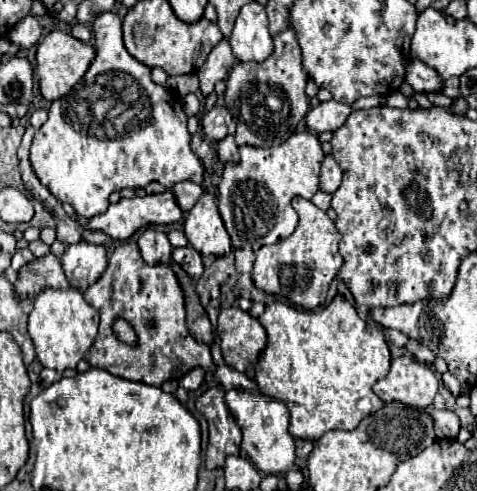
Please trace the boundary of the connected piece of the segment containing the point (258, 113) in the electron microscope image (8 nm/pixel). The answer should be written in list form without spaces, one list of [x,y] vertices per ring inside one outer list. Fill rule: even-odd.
[[[289,28],[275,36],[275,50],[265,62],[245,62],[237,64],[229,78],[227,78],[227,90],[225,90],[225,106],[233,114],[233,120],[237,124],[235,142],[237,146],[249,144],[249,146],[279,146],[295,132],[297,124],[305,118],[309,110],[309,98],[305,94],[307,84],[307,72],[303,68],[301,60],[301,48],[295,36],[295,30]],[[267,96],[279,96],[281,98],[281,110],[275,112],[267,106]]]

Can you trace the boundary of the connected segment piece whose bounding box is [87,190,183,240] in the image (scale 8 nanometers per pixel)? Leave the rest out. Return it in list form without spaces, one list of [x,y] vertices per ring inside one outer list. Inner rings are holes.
[[[165,190],[161,194],[145,194],[145,196],[133,196],[133,198],[121,198],[117,204],[111,204],[107,212],[93,216],[87,224],[91,230],[101,230],[113,240],[127,240],[131,238],[141,226],[147,224],[175,224],[183,216],[183,210],[179,208],[175,194],[171,190]]]

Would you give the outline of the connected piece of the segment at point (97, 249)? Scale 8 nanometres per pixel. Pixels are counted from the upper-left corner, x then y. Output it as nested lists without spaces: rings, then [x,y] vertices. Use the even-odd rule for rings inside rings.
[[[81,240],[79,244],[69,244],[61,254],[61,266],[65,270],[71,286],[85,290],[95,284],[107,268],[107,250],[99,244],[89,244]]]

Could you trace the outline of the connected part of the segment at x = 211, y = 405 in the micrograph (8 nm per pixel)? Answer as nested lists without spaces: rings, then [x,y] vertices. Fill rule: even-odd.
[[[209,388],[197,400],[197,410],[205,416],[209,426],[209,440],[207,446],[207,468],[215,470],[225,464],[227,452],[225,446],[229,440],[235,444],[241,442],[241,430],[235,424],[231,412],[223,400],[223,388]]]

